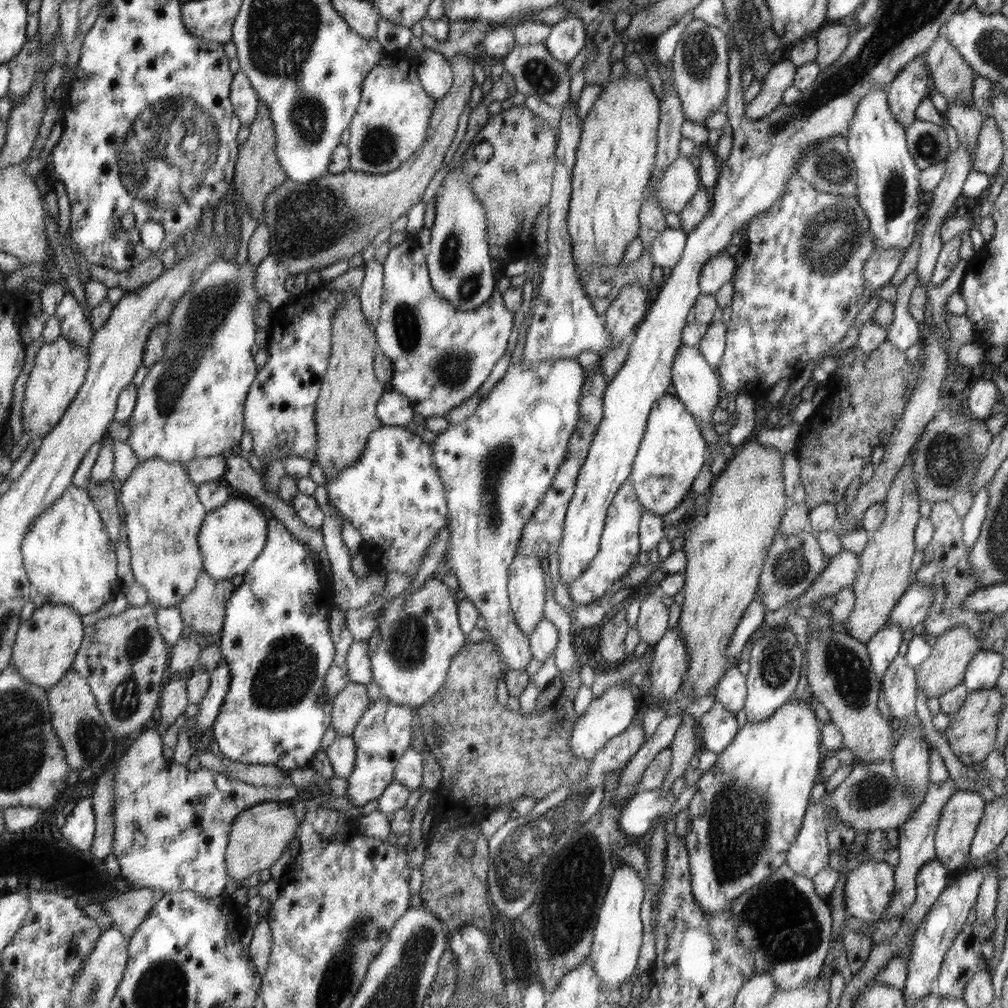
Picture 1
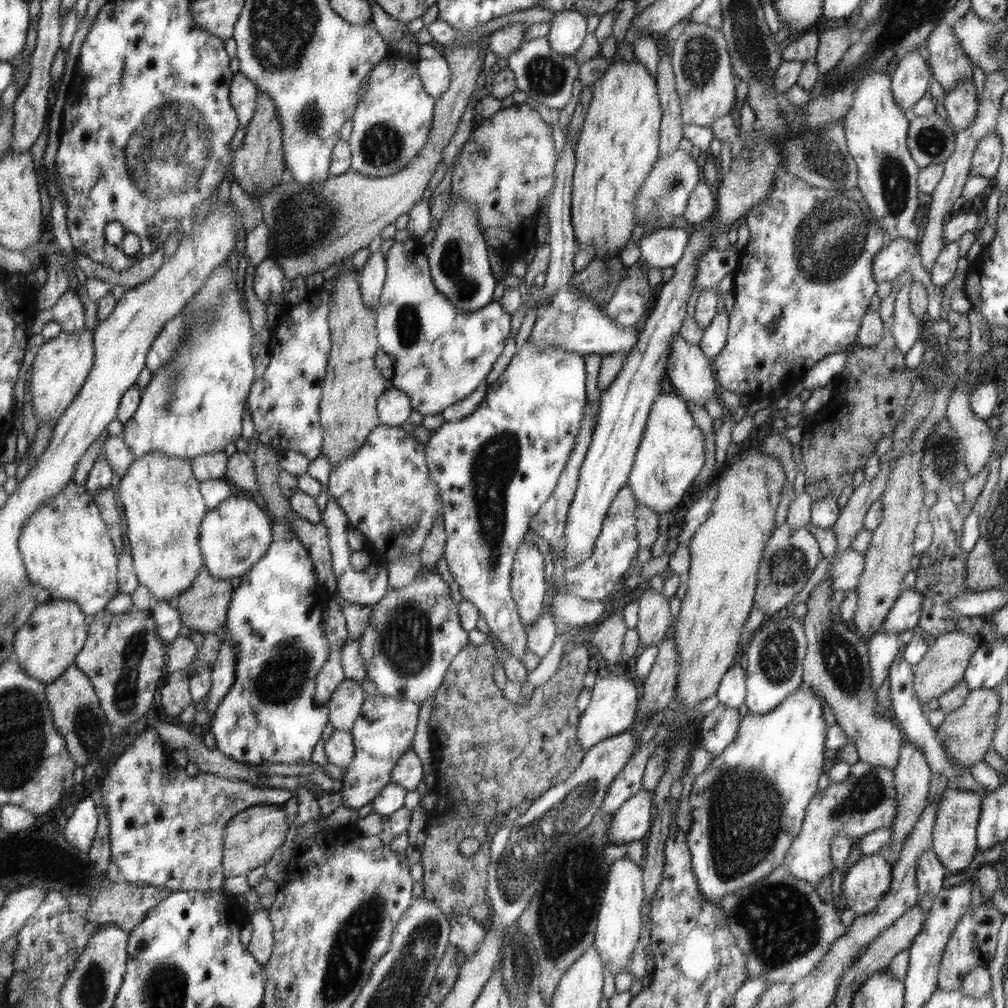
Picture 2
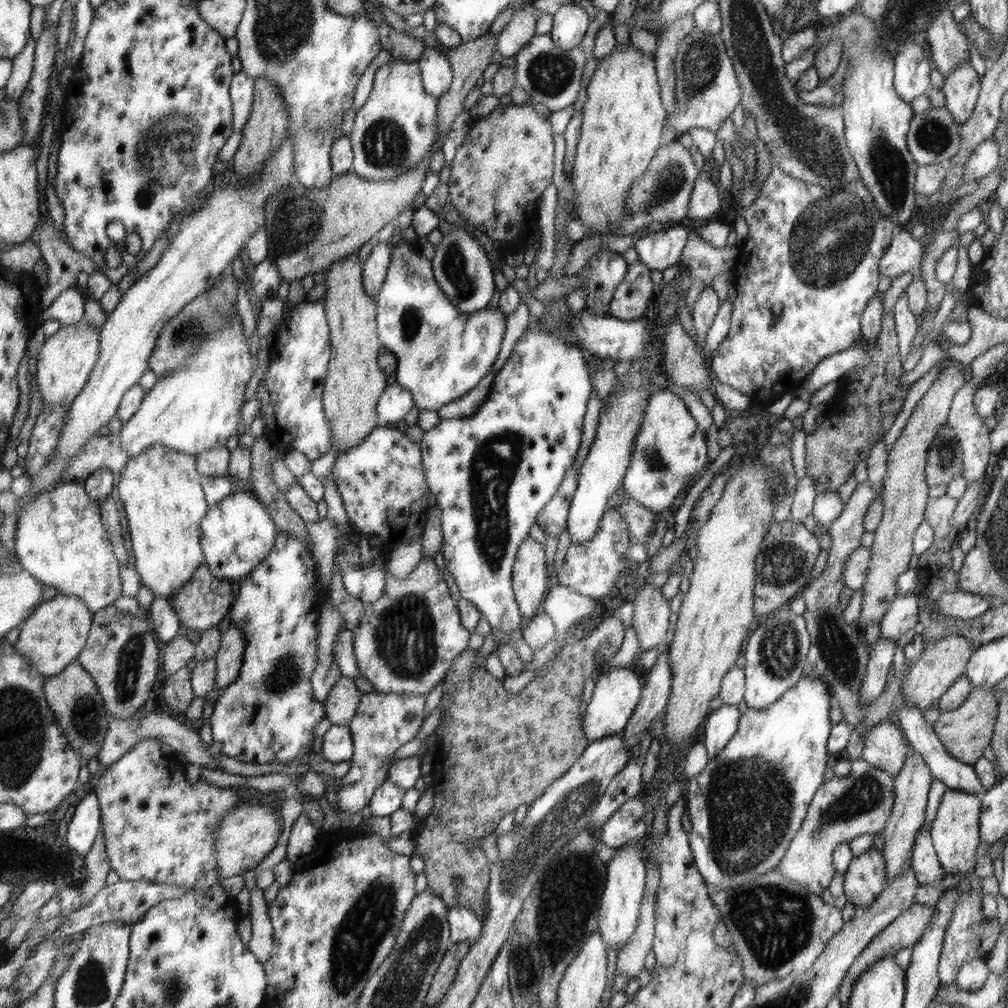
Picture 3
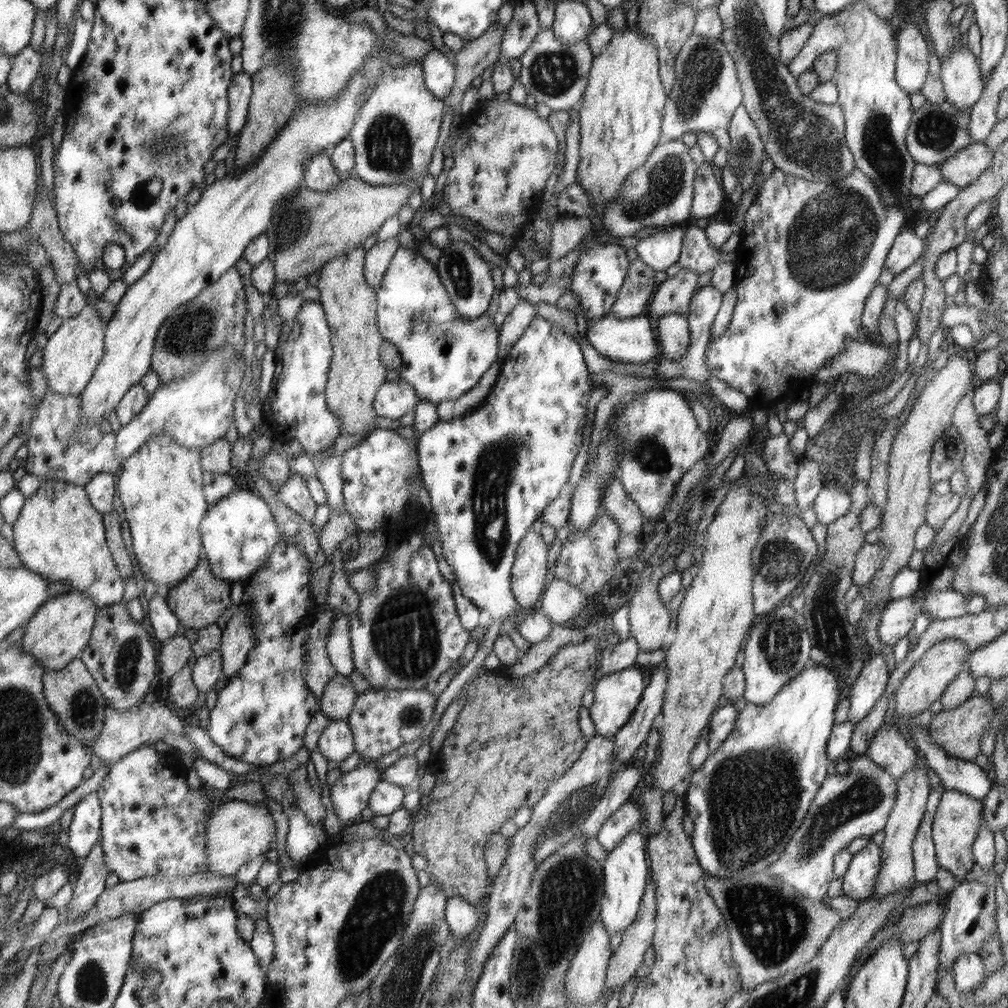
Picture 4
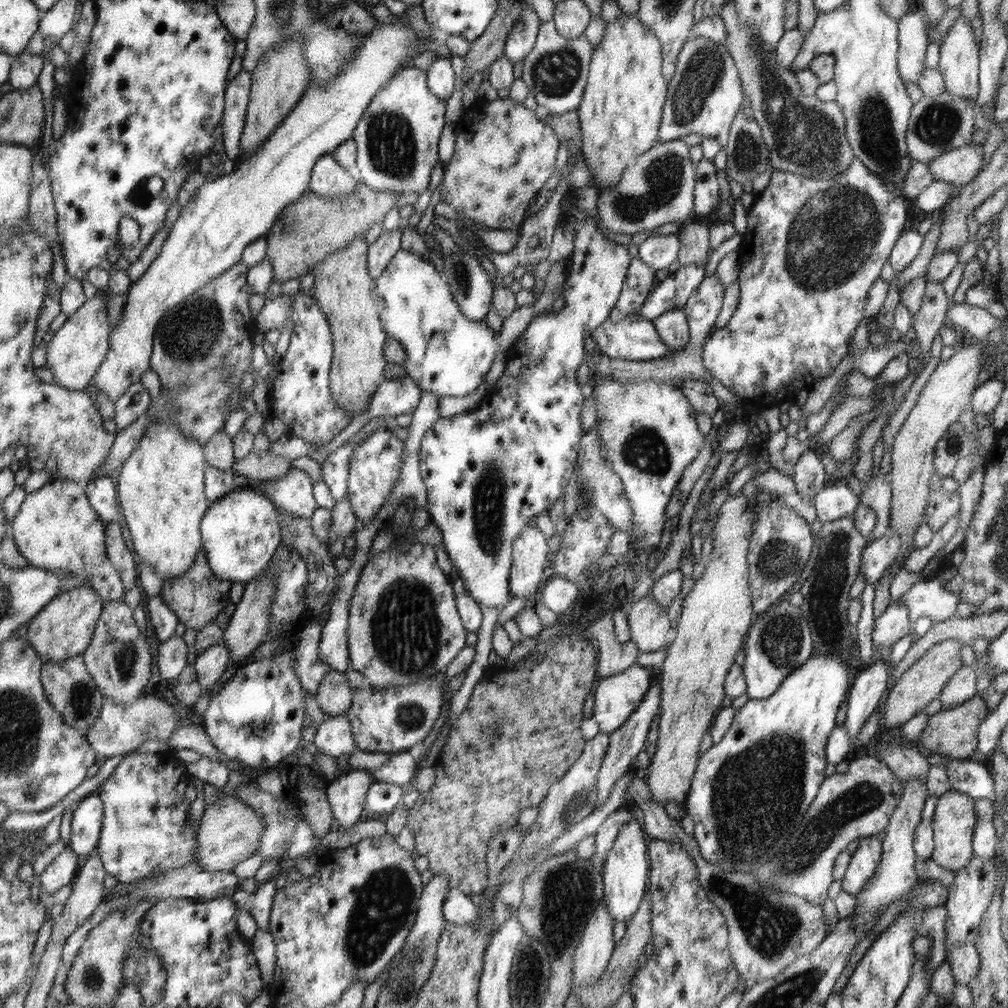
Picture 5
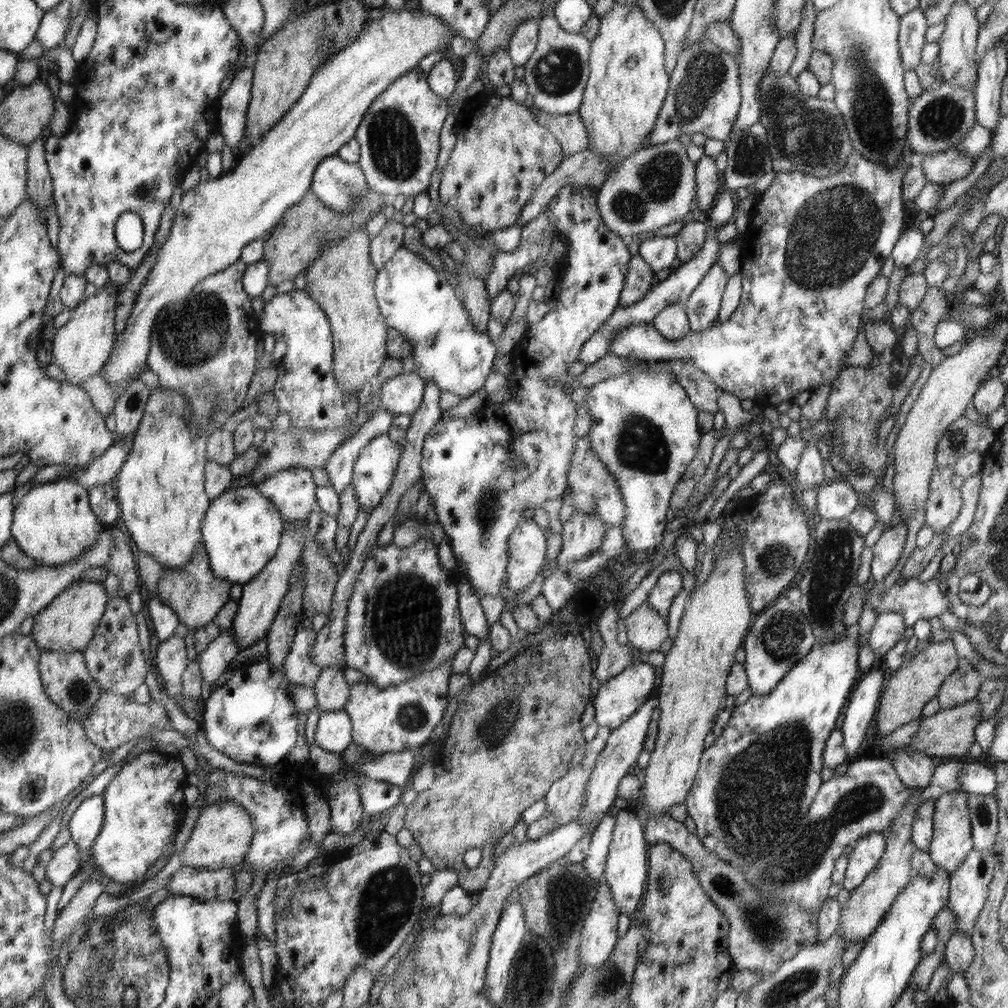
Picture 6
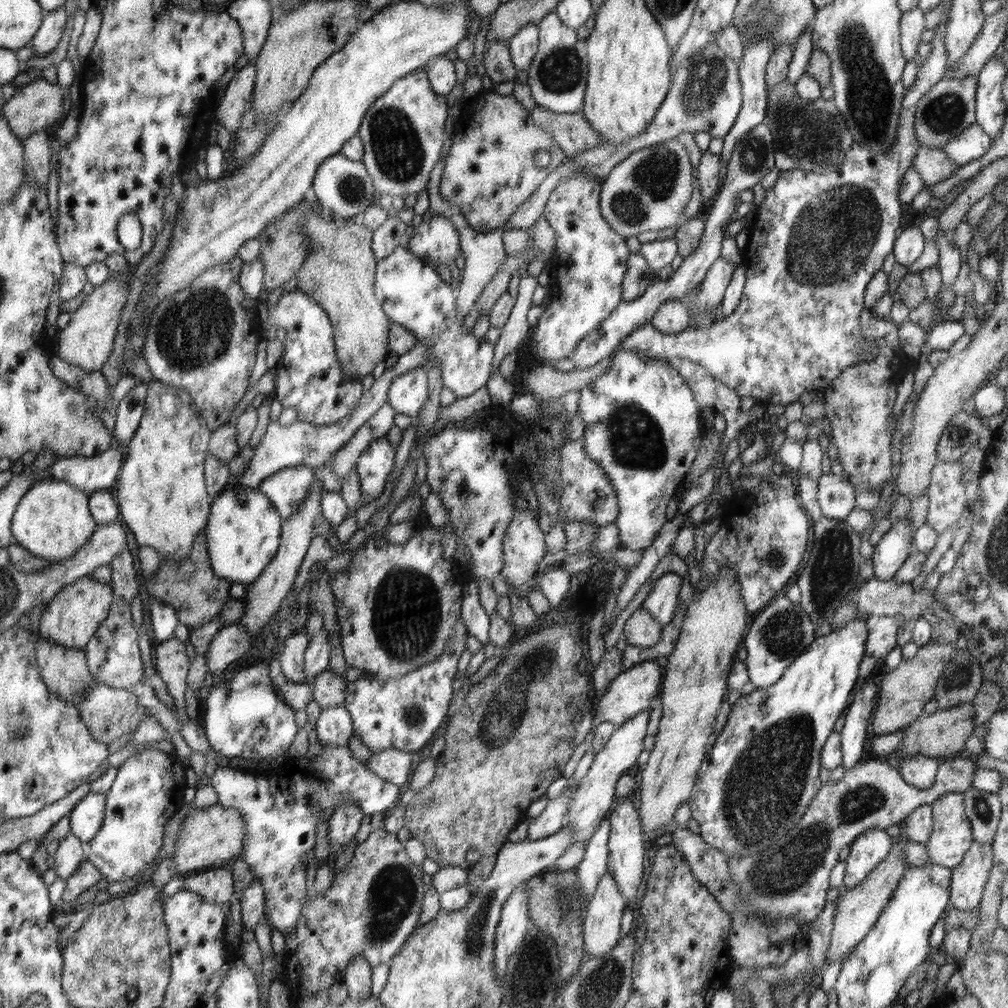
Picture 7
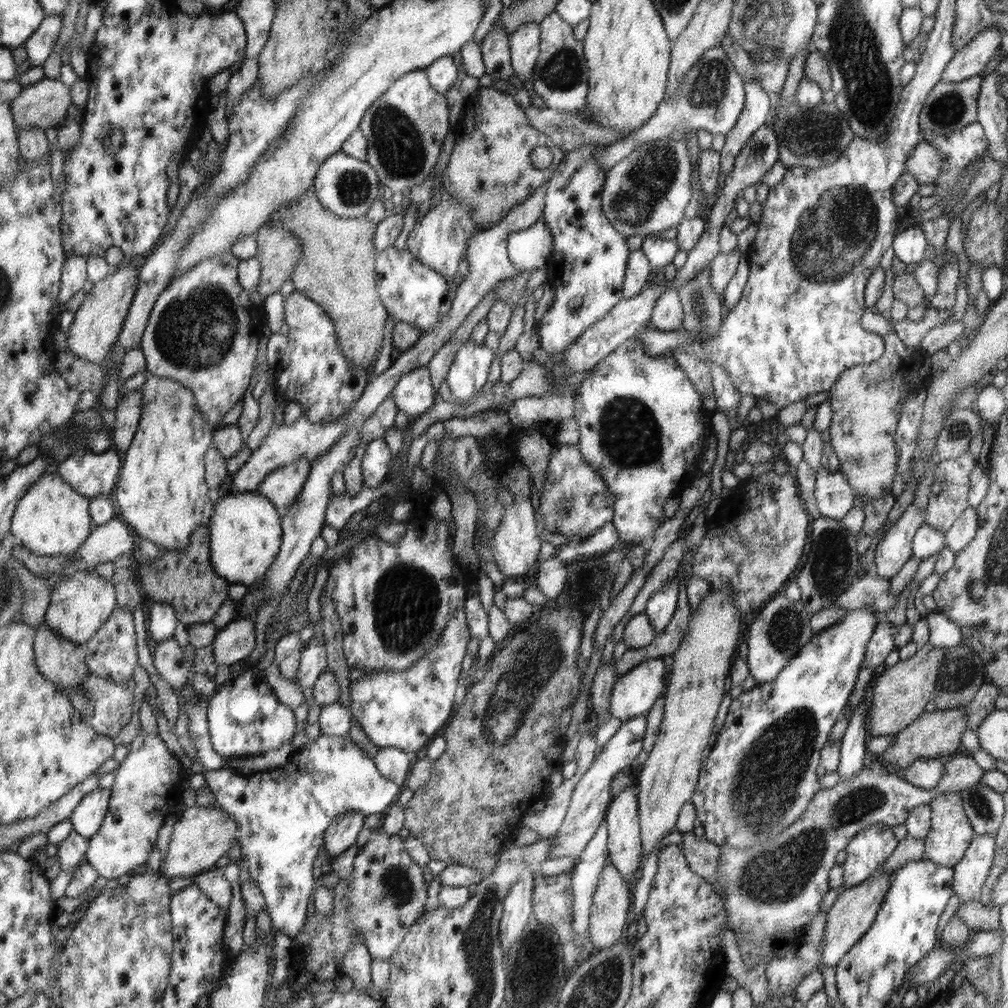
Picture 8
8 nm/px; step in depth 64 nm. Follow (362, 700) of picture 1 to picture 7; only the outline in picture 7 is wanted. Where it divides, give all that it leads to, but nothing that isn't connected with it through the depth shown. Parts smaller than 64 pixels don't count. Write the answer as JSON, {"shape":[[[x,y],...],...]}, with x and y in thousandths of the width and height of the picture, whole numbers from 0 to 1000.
{"shape":[[[325,663],[313,672],[307,681],[311,687],[310,692],[319,703],[335,701],[343,696],[343,679],[337,675],[337,670]]]}

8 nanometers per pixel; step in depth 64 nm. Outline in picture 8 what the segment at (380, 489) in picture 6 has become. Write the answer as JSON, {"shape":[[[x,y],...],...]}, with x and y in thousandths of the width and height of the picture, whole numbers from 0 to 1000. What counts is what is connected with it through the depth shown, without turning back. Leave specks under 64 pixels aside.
{"shape":[[[373,436],[369,438],[365,448],[363,448],[359,456],[361,481],[373,484],[383,477],[388,460],[389,450],[381,437]]]}

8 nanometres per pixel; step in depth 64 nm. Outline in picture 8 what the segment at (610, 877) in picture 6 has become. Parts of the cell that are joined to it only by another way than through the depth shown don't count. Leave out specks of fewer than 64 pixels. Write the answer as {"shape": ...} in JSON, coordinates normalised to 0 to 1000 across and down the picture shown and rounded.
{"shape":[[[629,778],[611,787],[600,812],[603,823],[603,851],[627,877],[635,859],[635,823]]]}

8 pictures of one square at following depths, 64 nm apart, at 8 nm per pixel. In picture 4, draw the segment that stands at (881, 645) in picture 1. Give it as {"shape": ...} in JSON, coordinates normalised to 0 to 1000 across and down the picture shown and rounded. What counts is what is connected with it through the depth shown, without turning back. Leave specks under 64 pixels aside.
{"shape":[[[866,649],[859,655],[858,663],[854,665],[853,673],[847,677],[846,687],[843,687],[843,704],[841,715],[849,720],[871,696],[878,688],[883,667],[876,649]]]}

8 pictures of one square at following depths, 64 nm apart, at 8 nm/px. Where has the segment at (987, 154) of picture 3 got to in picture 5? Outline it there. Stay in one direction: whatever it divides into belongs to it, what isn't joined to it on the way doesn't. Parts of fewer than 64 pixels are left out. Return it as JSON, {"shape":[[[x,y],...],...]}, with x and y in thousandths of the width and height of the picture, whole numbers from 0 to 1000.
{"shape":[[[960,143],[938,150],[921,162],[927,179],[940,183],[958,183],[964,181],[976,167],[976,149],[974,145]]]}

